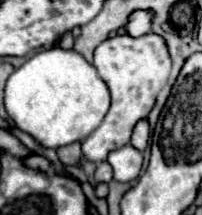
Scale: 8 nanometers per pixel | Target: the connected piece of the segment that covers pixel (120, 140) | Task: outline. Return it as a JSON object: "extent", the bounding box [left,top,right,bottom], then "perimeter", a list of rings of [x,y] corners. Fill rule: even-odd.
{"extent":[82,33,170,163],"perimeter":[[[156,33],[142,37],[114,35],[94,49],[94,67],[104,79],[112,95],[112,107],[102,125],[82,141],[82,155],[94,163],[106,161],[108,153],[130,143],[132,131],[140,119],[146,119],[156,103],[156,95],[164,87],[170,73],[170,51]]]}

